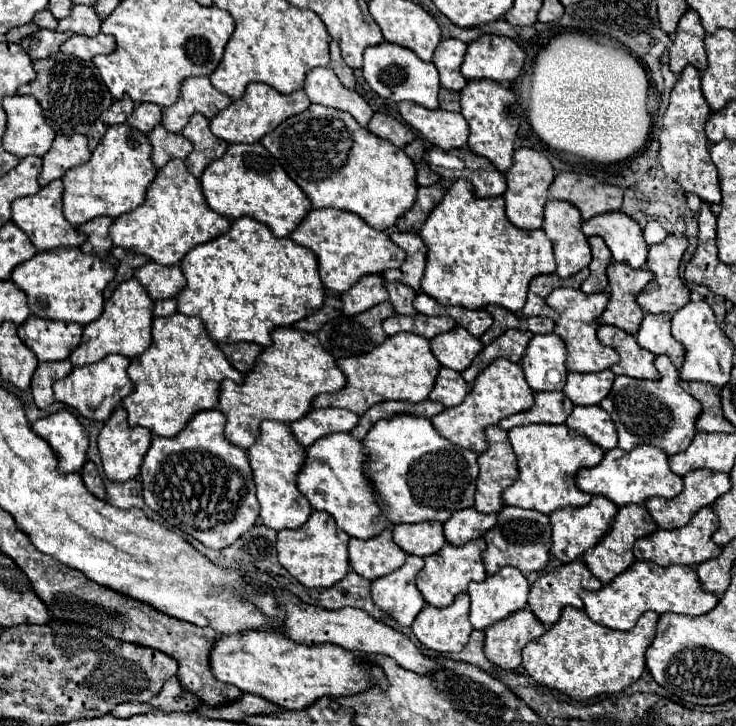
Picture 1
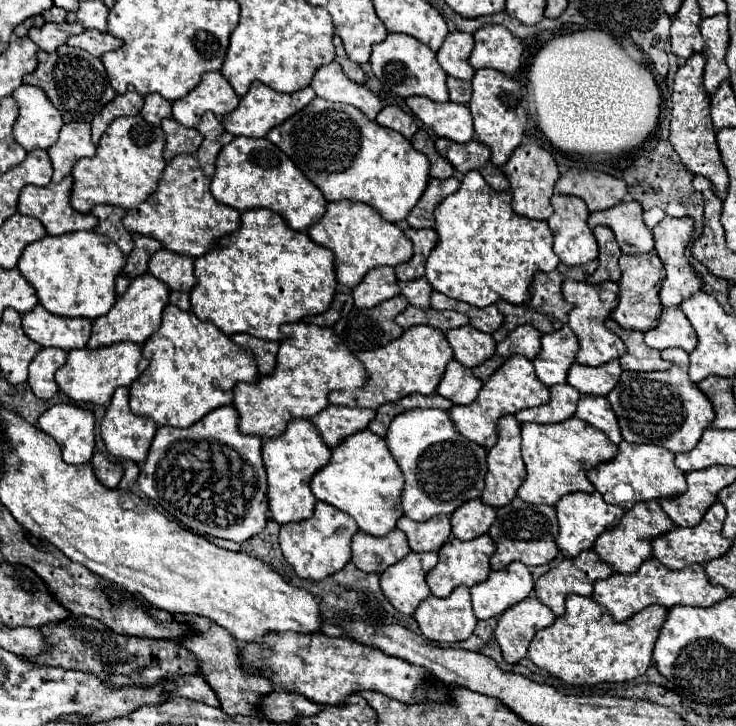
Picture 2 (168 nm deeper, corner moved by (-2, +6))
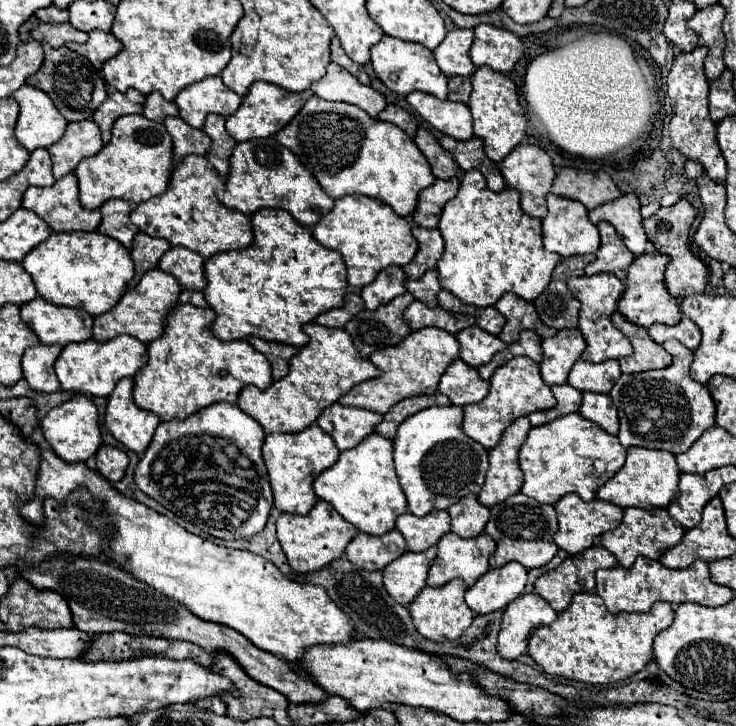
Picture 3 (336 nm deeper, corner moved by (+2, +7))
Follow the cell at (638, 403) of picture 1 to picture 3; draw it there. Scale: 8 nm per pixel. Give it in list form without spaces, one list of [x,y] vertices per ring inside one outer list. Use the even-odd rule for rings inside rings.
[[[667,340],[663,348],[673,356],[669,368],[647,370],[639,374],[621,374],[609,396],[619,412],[621,430],[617,434],[621,446],[645,446],[681,454],[711,426],[715,426],[715,402],[709,390],[691,380],[689,366],[693,352],[677,340]]]

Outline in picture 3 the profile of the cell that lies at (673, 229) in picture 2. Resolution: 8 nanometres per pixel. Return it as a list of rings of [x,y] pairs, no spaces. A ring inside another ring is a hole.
[[[679,200],[675,206],[671,208],[659,208],[651,218],[643,220],[647,238],[653,242],[655,250],[667,254],[671,260],[667,264],[665,270],[665,286],[667,292],[675,298],[685,298],[691,294],[701,294],[707,286],[707,266],[689,250],[689,232],[691,232],[691,224],[697,216],[697,210],[687,202],[687,200]]]

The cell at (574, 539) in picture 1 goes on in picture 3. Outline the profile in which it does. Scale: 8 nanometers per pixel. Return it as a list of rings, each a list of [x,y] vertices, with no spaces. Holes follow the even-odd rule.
[[[565,494],[555,504],[555,510],[557,510],[557,518],[559,518],[559,530],[557,530],[557,534],[553,538],[555,538],[555,544],[561,550],[565,550],[567,554],[579,554],[585,548],[593,546],[597,536],[601,536],[607,530],[617,528],[621,518],[623,518],[623,510],[619,506],[603,502],[603,500],[597,500],[597,498],[591,500],[591,502],[585,502],[579,496],[575,496],[575,494]]]

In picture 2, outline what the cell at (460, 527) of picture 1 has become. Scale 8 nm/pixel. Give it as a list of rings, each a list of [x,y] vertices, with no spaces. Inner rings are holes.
[[[473,499],[473,501],[463,503],[451,515],[453,535],[463,541],[471,541],[475,537],[485,535],[493,521],[495,521],[495,509],[485,505],[481,499]]]

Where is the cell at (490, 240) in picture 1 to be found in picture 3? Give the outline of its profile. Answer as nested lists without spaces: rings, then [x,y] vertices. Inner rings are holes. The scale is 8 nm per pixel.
[[[479,170],[465,172],[457,196],[451,198],[441,212],[439,230],[445,240],[445,252],[437,262],[439,284],[443,290],[473,306],[493,306],[505,292],[513,292],[523,300],[535,300],[535,296],[547,288],[553,268],[561,260],[557,254],[551,254],[543,248],[541,220],[531,218],[521,210],[519,192],[513,188],[505,188],[501,192],[489,190]]]

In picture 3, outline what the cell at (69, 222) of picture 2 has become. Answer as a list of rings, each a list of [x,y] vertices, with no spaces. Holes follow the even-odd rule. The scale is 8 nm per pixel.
[[[67,174],[61,180],[57,180],[53,186],[49,188],[27,188],[25,196],[23,196],[23,208],[35,212],[37,216],[41,216],[47,226],[53,232],[73,232],[73,230],[95,230],[101,222],[101,212],[99,210],[83,210],[79,204],[79,196],[77,196],[77,178],[75,174]]]

